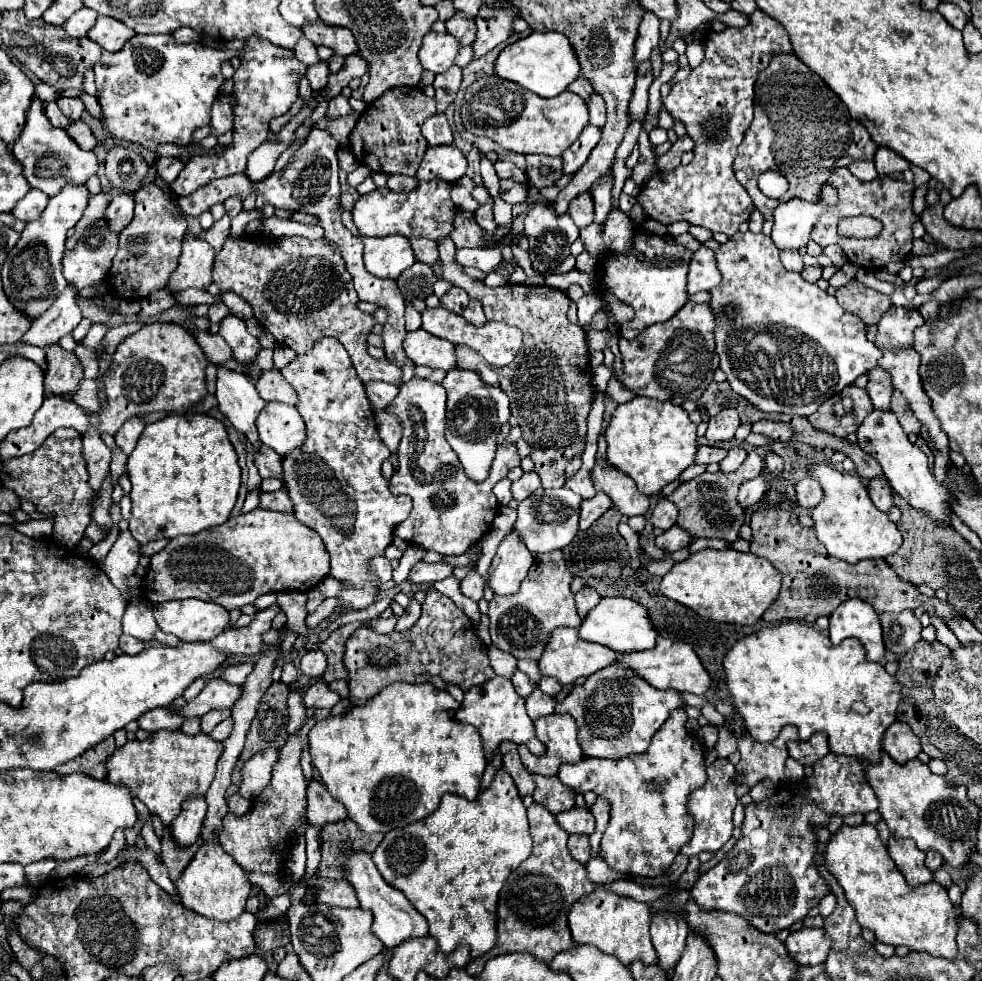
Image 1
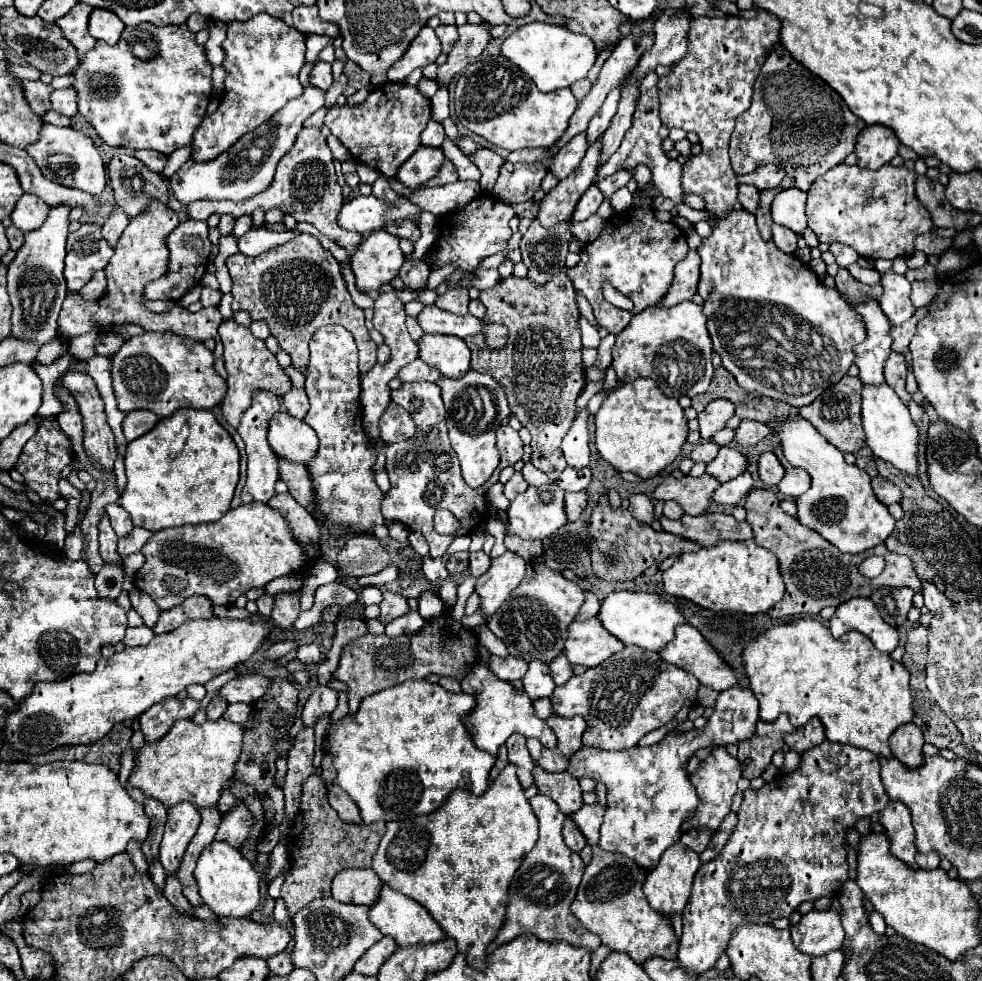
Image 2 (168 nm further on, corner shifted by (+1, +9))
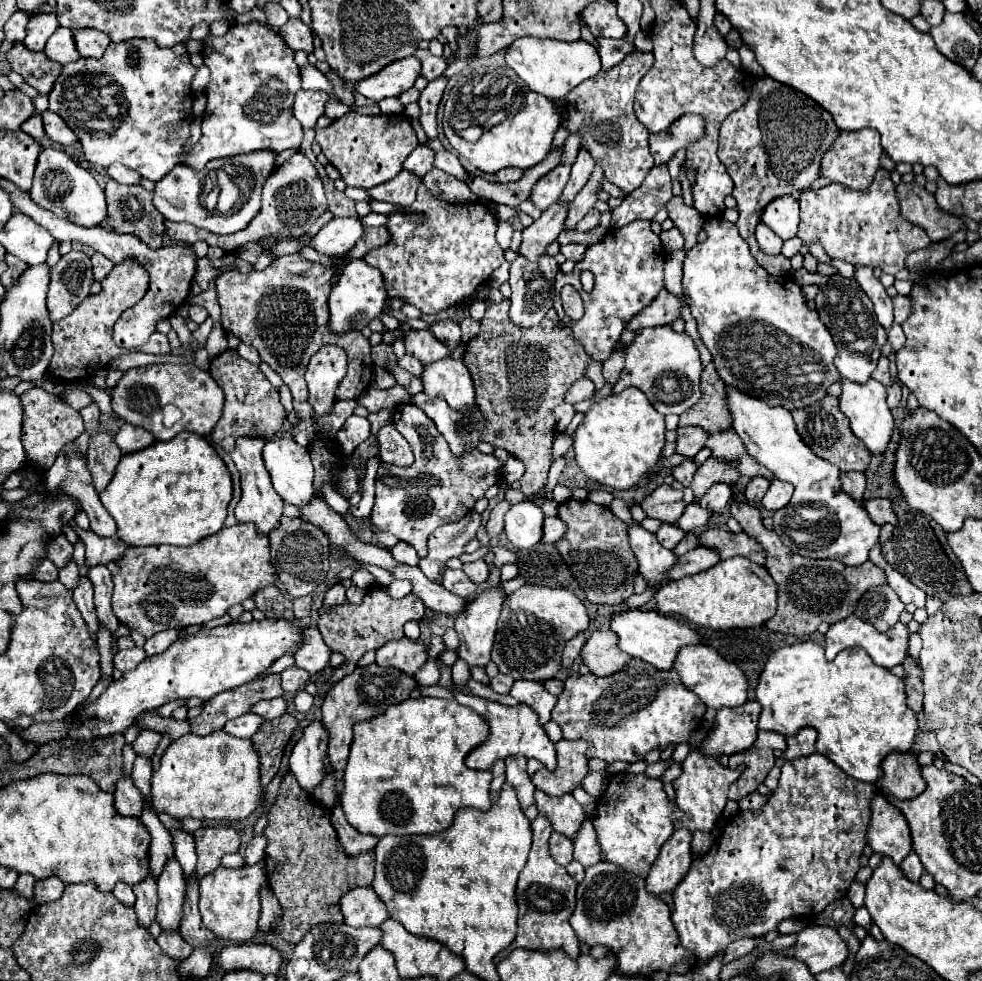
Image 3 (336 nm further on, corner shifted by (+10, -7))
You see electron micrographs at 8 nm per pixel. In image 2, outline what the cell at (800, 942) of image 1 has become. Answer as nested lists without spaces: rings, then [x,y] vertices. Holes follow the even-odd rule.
[[[812,910],[804,914],[798,924],[790,926],[790,934],[792,934],[794,946],[808,956],[824,956],[830,950],[838,950],[844,940],[844,928],[840,924],[840,916],[836,910],[824,910],[824,912]]]

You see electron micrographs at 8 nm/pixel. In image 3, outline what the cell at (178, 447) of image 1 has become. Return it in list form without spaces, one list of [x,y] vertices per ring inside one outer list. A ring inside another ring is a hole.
[[[181,432],[167,442],[155,442],[145,450],[135,454],[123,454],[115,468],[115,476],[99,494],[103,506],[117,522],[117,538],[127,546],[153,546],[153,544],[173,544],[191,546],[223,528],[227,506],[231,500],[231,474],[225,462],[219,458],[215,448],[193,432]]]

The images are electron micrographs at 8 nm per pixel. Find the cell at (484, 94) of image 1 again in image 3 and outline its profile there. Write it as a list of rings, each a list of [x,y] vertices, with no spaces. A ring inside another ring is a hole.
[[[499,56],[475,58],[449,80],[443,118],[443,132],[449,144],[475,168],[487,174],[495,174],[507,166],[527,170],[539,164],[549,154],[553,136],[559,128],[559,110],[555,104],[531,92]],[[469,126],[479,126],[483,130],[479,140],[469,142],[461,138],[459,132]]]

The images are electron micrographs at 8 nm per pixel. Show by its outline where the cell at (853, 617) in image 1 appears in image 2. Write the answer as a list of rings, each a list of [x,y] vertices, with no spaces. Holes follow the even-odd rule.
[[[852,598],[836,608],[834,616],[830,618],[832,636],[840,638],[850,630],[858,630],[864,636],[868,636],[874,648],[878,648],[880,652],[890,654],[898,646],[896,628],[890,628],[882,620],[870,598]]]

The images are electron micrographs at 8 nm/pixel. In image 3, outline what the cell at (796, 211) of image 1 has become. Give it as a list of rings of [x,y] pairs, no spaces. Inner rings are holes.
[[[785,194],[769,202],[769,206],[763,210],[761,221],[765,222],[777,236],[783,240],[789,240],[797,234],[799,226],[799,202]]]

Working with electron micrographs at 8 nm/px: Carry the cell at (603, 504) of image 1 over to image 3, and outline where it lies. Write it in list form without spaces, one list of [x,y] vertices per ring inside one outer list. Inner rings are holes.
[[[557,516],[545,518],[543,538],[541,538],[543,544],[553,544],[553,542],[557,542],[563,534],[565,534],[565,522],[561,522],[561,518],[557,518]]]

